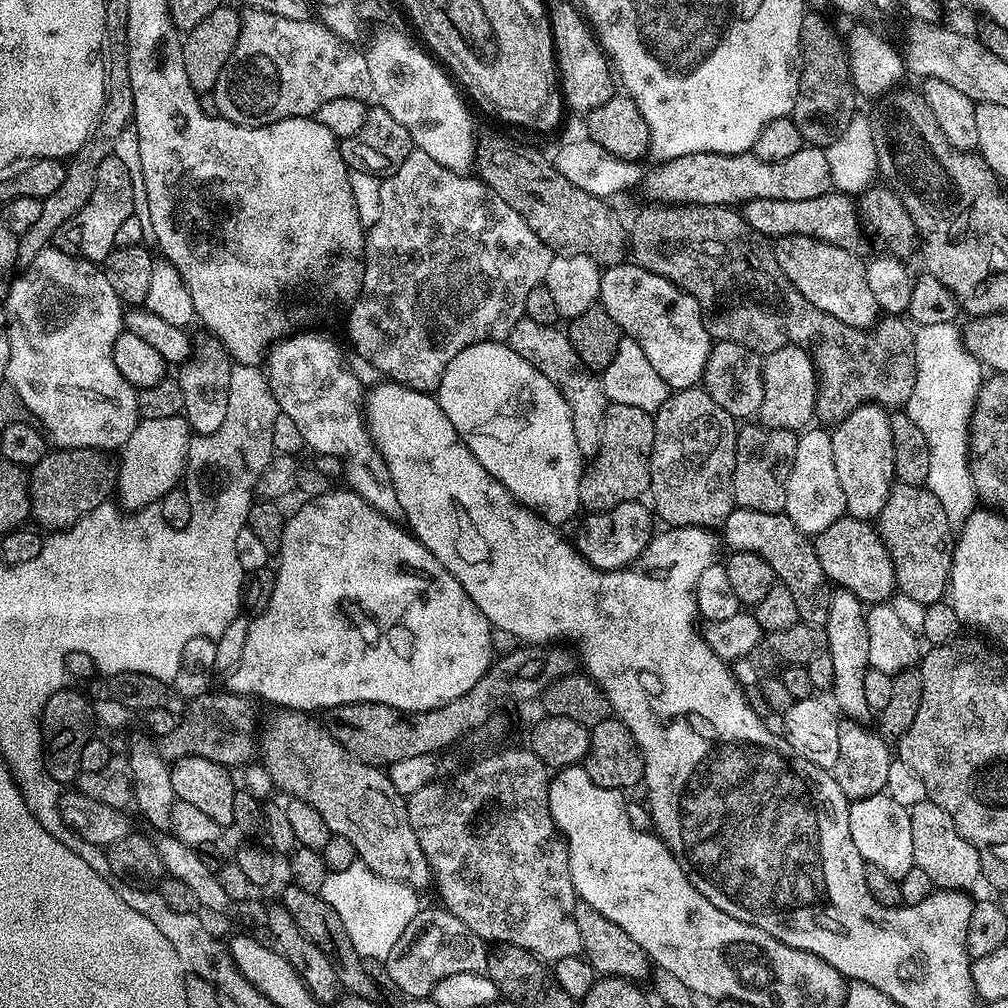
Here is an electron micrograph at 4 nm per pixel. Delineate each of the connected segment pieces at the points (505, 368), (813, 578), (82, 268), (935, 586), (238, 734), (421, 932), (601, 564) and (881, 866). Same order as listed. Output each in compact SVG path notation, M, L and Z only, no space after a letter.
M483 340L481 344L475 344L457 354L450 362L450 366L446 366L446 370L440 379L438 389L438 399L440 409L446 414L446 418L450 418L450 422L454 426L454 430L460 436L460 441L474 454L474 458L478 458L478 462L494 477L499 480L500 485L512 495L512 499L523 504L525 508L536 513L541 520L553 525L561 526L571 518L575 512L581 511L580 507L580 477L586 471L585 461L578 450L578 442L574 442L574 422L570 414L570 408L566 402L566 398L562 398L560 392L554 386L554 382L550 382L550 378L546 378L546 374L542 374L538 370L534 370L534 366L530 366L530 362L526 362L524 358L518 354L514 354L514 350L508 347L507 343L497 342L495 340Z
M733 507L732 513L726 518L726 522L722 526L722 533L724 532L724 540L722 536L722 544L728 547L728 550L732 552L749 552L750 554L758 554L758 558L766 558L767 564L770 566L770 570L774 570L777 581L782 583L790 590L790 594L794 594L794 602L798 604L798 618L801 624L809 624L815 628L825 629L828 625L828 615L830 614L830 598L834 591L833 585L830 583L827 576L824 575L822 570L822 562L818 558L816 553L815 543L810 539L809 533L803 532L798 526L794 526L794 522L784 512L762 512L760 510L750 510L749 508L737 508Z
M41 247L39 249L41 252L29 262L28 269L24 273L21 271L8 286L8 298L6 301L8 325L6 325L6 331L10 342L10 362L8 363L6 380L18 392L18 398L30 409L35 423L43 429L47 439L56 448L98 448L101 450L113 450L112 448L115 448L115 450L120 450L142 419L138 410L137 389L126 382L126 378L122 378L122 374L118 374L118 366L114 366L112 358L114 342L119 338L124 328L125 309L121 305L118 294L114 294L114 286L110 286L108 273L104 271L99 263L83 259L71 251L68 251L69 253L63 252L62 249L56 247Z
M899 482L893 483L886 498L886 506L882 506L878 517L878 531L892 559L899 595L914 598L914 602L925 606L941 603L950 588L954 547L954 526L946 518L946 510L942 510L942 502L934 498L934 494L927 486L919 488Z
M231 690L223 691L217 696L198 697L189 706L188 713L177 719L174 730L159 737L158 751L162 759L175 762L187 756L210 758L210 762L218 762L232 770L235 764L247 765L252 760L251 756L257 755L258 727L253 701L246 696L237 696Z
M443 906L425 907L402 930L390 950L386 967L392 984L404 998L431 997L434 986L450 974L487 973L489 945Z
M640 500L622 502L610 510L594 512L585 517L580 524L580 529L576 532L574 548L580 556L601 570L620 570L631 565L628 564L631 560L632 563L639 561L644 548L651 543L654 535L653 513L649 505Z
M879 792L861 800L851 801L848 805L848 817L850 818L850 838L856 847L855 855L861 856L865 864L873 864L878 870L886 870L890 878L901 880L906 870L914 866L914 838L910 834L909 809L898 806L898 802L894 802L884 792Z

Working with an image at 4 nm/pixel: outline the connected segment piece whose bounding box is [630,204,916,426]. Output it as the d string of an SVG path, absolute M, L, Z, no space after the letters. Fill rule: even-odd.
M664 204L656 207L660 208L642 209L632 224L632 236L630 232L631 259L640 267L666 277L676 288L681 288L686 294L690 294L694 298L694 302L698 302L700 312L704 316L704 325L713 341L733 340L761 357L769 356L771 352L788 343L796 344L802 350L806 350L812 360L812 365L816 367L818 377L815 419L817 421L825 420L825 422L820 422L828 426L839 424L841 420L845 420L851 412L858 410L863 404L907 405L910 394L914 390L914 378L916 377L916 355L912 341L914 332L907 319L896 314L888 314L877 319L870 328L846 326L846 322L838 322L838 318L834 318L830 314L818 310L810 302L806 302L806 298L802 298L802 294L798 294L796 288L781 286L775 275L766 278L766 273L770 271L767 263L763 266L754 266L752 270L744 268L746 264L742 262L742 258L738 254L728 252L724 248L722 240L718 238L718 228L714 226L712 205ZM748 286L772 288L772 290L756 292L756 300L736 300L736 294L750 292Z

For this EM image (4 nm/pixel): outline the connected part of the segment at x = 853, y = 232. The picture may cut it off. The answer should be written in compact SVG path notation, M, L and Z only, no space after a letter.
M835 190L818 198L801 200L754 198L743 205L742 217L753 233L758 232L762 236L772 236L771 238L809 236L839 248L852 250L857 247L856 239L861 239L862 236L862 225L853 197Z

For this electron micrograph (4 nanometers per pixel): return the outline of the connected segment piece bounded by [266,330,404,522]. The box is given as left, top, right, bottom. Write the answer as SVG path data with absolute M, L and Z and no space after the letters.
M312 330L301 331L272 345L266 357L266 375L270 390L280 410L290 414L290 419L297 424L309 449L313 448L314 453L319 455L337 455L343 460L342 476L344 480L348 479L347 487L351 491L358 493L361 499L382 513L387 520L403 521L404 511L402 506L398 506L398 494L390 478L388 463L376 449L376 443L368 430L365 413L362 411L362 405L366 400L365 389L360 389L359 378L344 365L344 356L336 349L335 342L308 331Z

